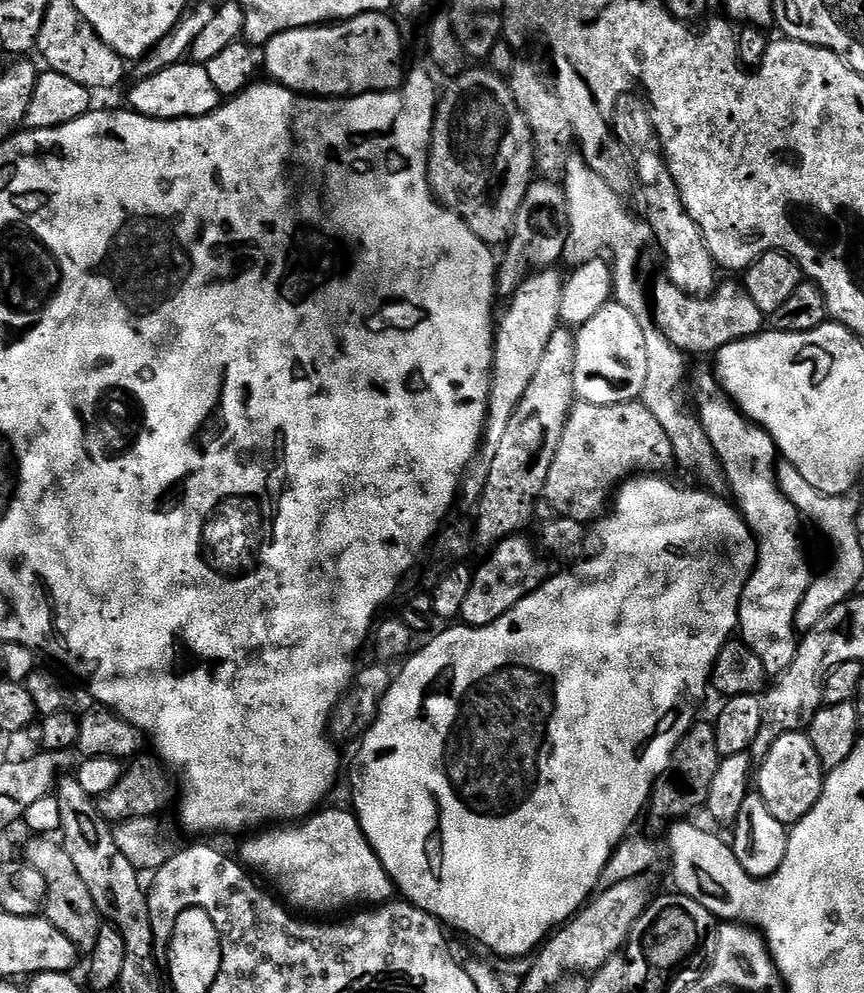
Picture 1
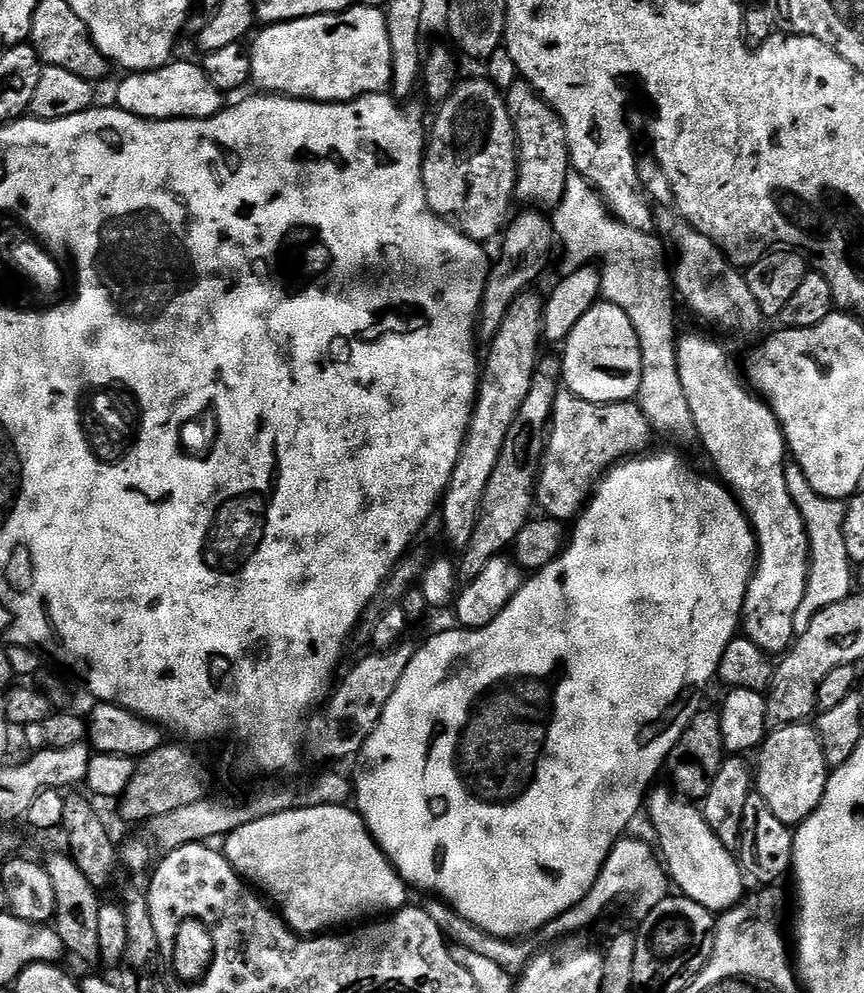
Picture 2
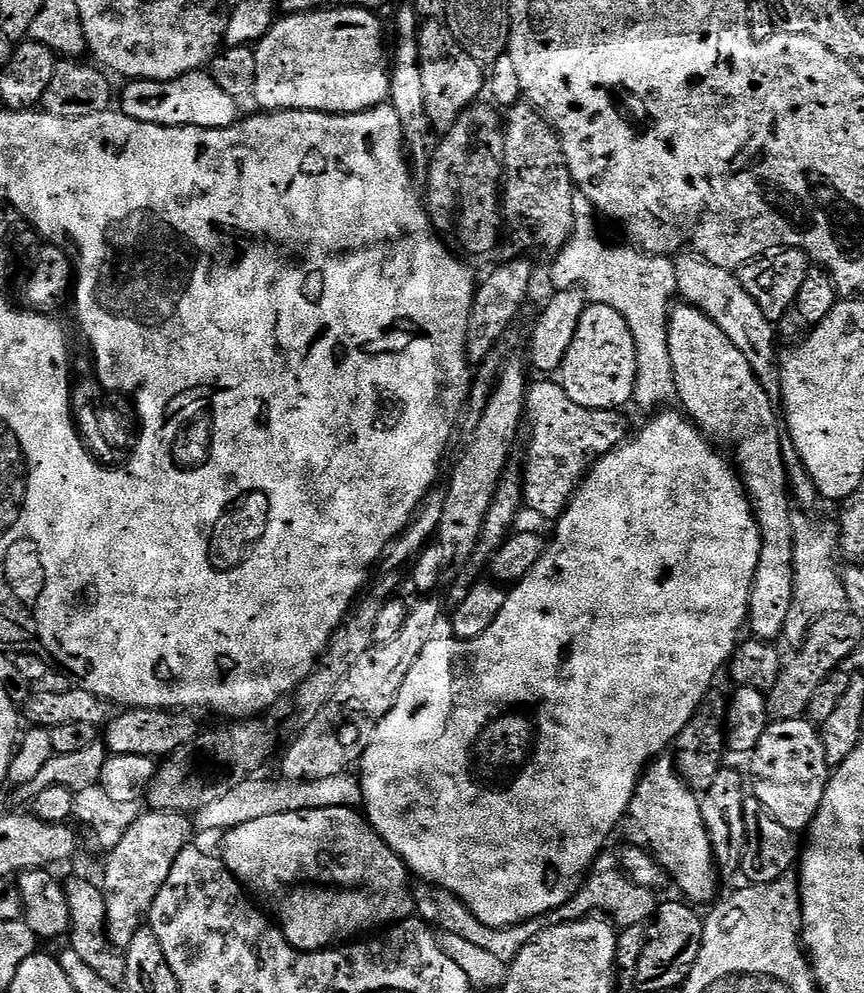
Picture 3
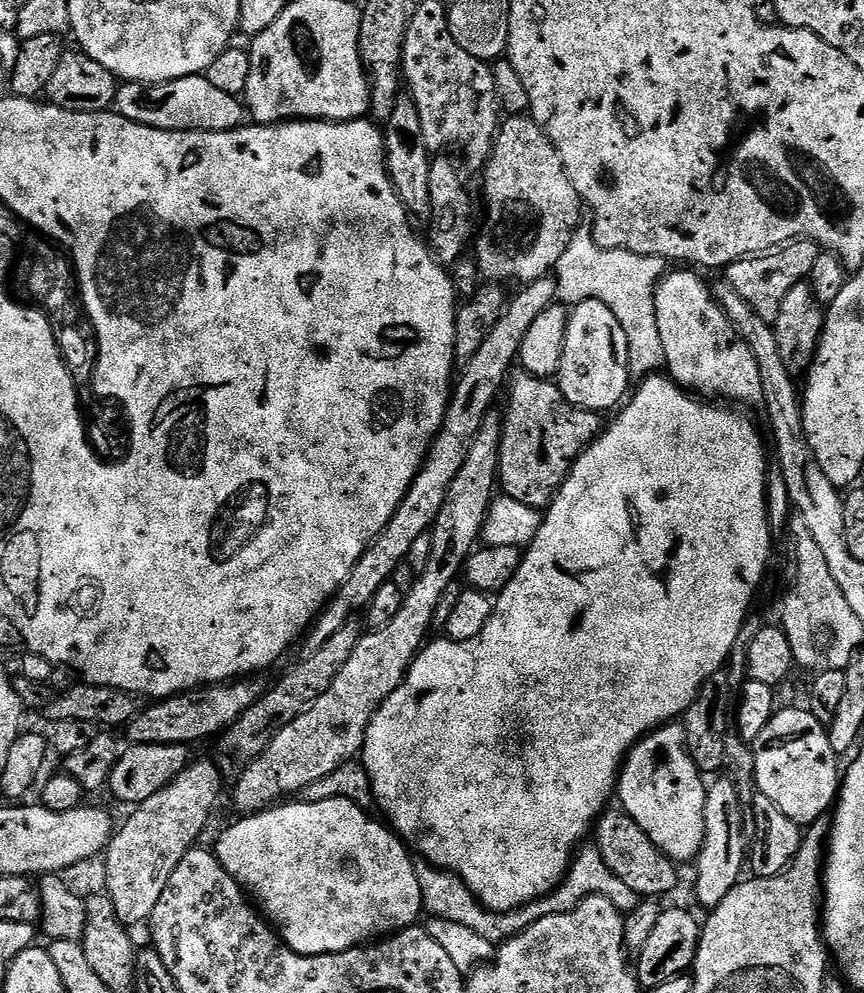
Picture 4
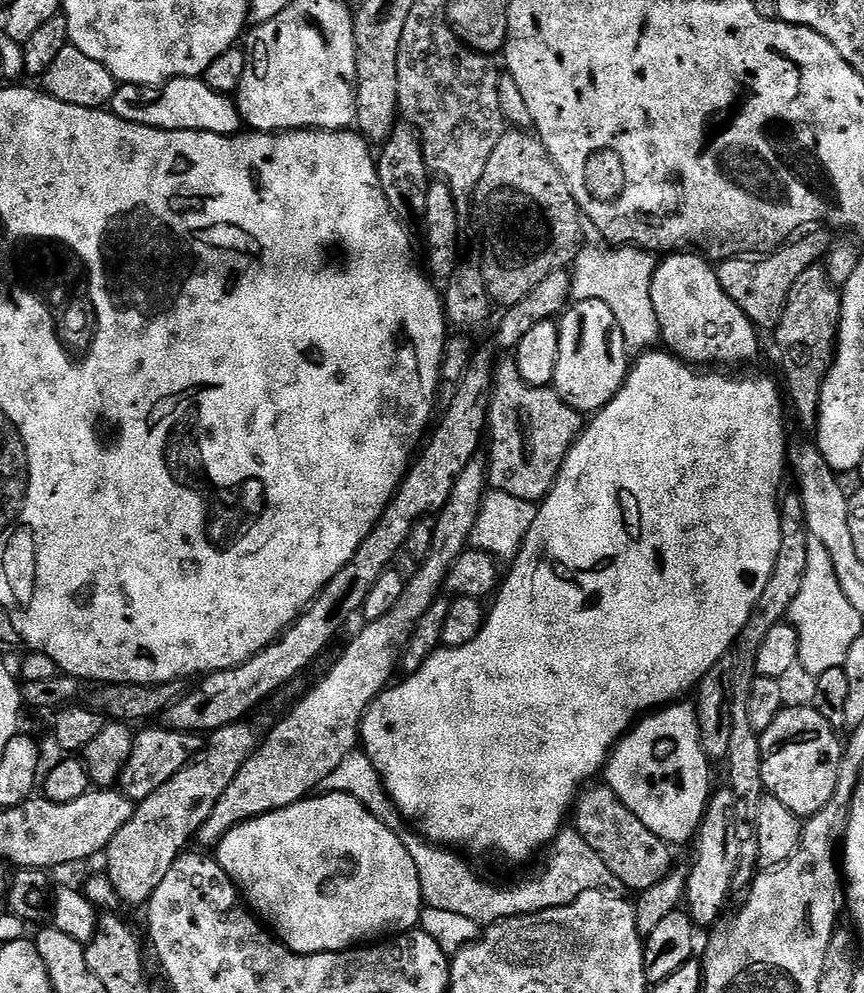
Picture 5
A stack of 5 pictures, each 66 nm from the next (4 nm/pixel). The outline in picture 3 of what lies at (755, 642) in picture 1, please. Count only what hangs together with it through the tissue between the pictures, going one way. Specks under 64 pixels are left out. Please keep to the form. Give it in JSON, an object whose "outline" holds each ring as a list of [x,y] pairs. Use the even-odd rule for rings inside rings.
{"outline":[[[680,302],[673,307],[668,318],[668,337],[670,338],[670,362],[674,366],[674,386],[676,387],[675,399],[677,401],[680,400],[681,405],[679,404],[679,407],[683,409],[683,411],[687,413],[709,437],[717,438],[716,436],[721,436],[722,439],[729,440],[729,442],[736,447],[734,464],[744,481],[744,487],[751,499],[756,519],[760,521],[760,531],[764,537],[764,545],[762,546],[760,561],[758,562],[758,570],[754,574],[754,582],[752,583],[752,593],[750,594],[750,602],[748,603],[748,619],[746,624],[749,629],[752,627],[751,635],[755,637],[755,639],[767,640],[769,642],[775,641],[777,639],[775,636],[779,637],[781,633],[783,633],[784,627],[786,626],[786,618],[789,617],[790,613],[791,600],[795,596],[795,548],[798,541],[798,533],[796,534],[795,530],[792,529],[792,504],[794,505],[794,496],[789,487],[784,444],[780,441],[780,420],[776,417],[777,405],[767,396],[766,391],[762,390],[762,385],[755,376],[750,362],[747,361],[746,354],[744,354],[742,350],[738,350],[738,348],[734,346],[734,343],[730,342],[726,334],[722,332],[719,326],[716,325],[702,309],[696,308],[694,304]]]}

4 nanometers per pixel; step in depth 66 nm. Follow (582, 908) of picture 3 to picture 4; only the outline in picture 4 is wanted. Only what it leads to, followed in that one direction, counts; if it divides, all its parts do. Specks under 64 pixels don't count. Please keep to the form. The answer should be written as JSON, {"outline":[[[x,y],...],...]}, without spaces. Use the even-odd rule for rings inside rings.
{"outline":[[[584,846],[577,851],[563,884],[558,885],[551,894],[540,897],[533,904],[523,904],[522,907],[509,912],[489,911],[484,903],[469,890],[466,882],[462,882],[460,876],[447,872],[444,868],[435,867],[423,858],[416,860],[416,873],[418,886],[422,886],[424,912],[429,917],[446,922],[459,922],[460,925],[476,931],[481,938],[486,938],[497,946],[503,944],[505,940],[514,938],[522,930],[534,926],[534,922],[542,918],[550,918],[554,914],[566,914],[574,910],[591,896],[606,897],[616,904],[619,912],[625,914],[634,911],[642,899],[638,893],[630,890],[630,886],[626,886],[626,882],[622,882],[622,878],[618,878],[618,874],[614,874],[614,870],[610,870],[610,866],[606,864],[595,846]]]}

